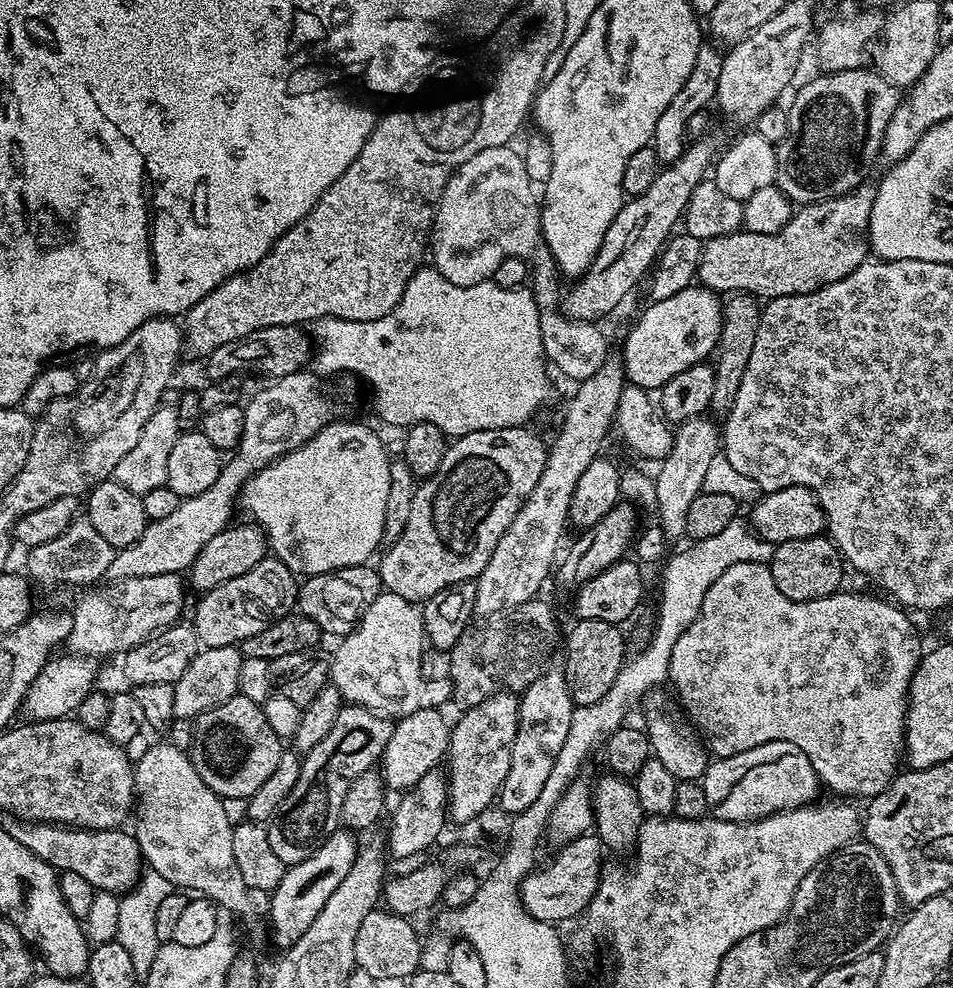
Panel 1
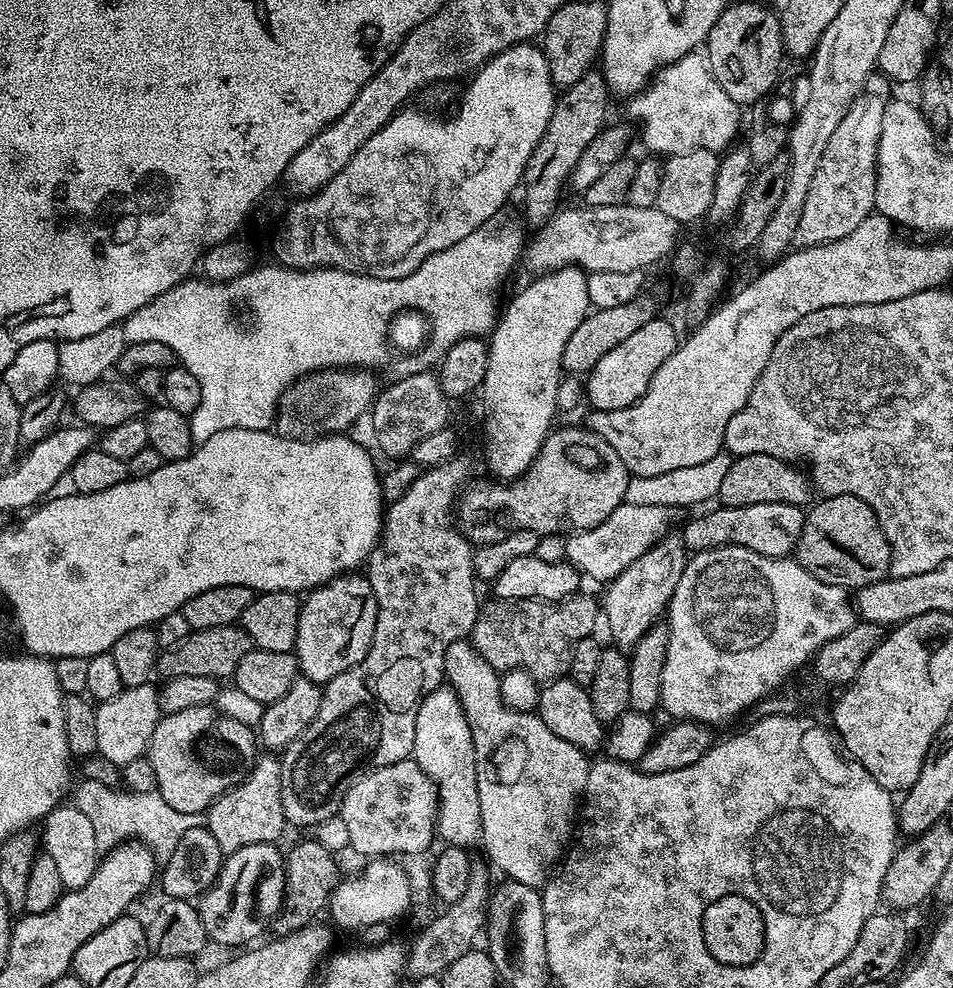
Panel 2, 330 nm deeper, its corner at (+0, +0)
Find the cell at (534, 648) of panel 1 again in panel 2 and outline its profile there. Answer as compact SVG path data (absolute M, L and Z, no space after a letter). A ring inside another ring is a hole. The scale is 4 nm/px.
M577 594L563 602L551 600L510 600L507 602L485 603L476 618L476 624L470 633L470 643L476 649L476 655L489 669L501 674L521 668L531 674L537 682L549 682L568 676L568 667L572 661L574 646L582 638L593 635L598 624L598 600L592 596Z

